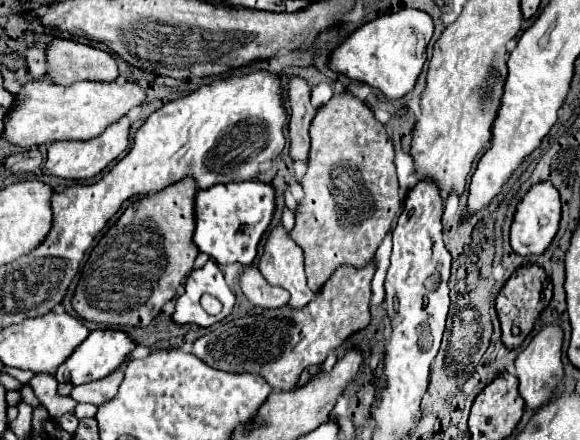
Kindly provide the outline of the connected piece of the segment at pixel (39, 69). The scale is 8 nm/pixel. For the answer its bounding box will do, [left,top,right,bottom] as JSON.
[27,49,47,79]

